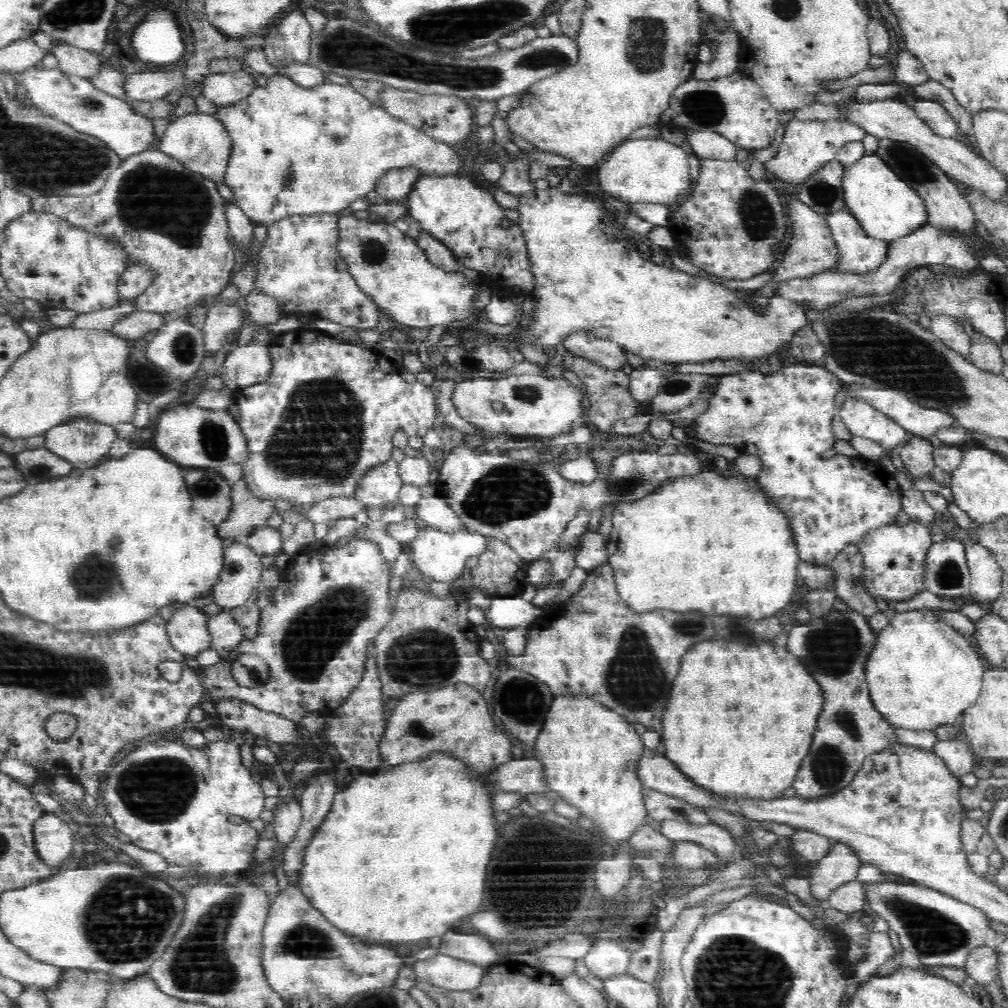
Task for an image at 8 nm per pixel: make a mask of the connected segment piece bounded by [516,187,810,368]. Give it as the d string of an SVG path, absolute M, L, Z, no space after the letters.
M549 187L545 190L534 189L532 192L520 196L520 204L516 209L521 216L519 225L523 228L524 236L527 240L532 272L535 273L536 280L538 280L535 288L536 292L532 295L538 303L535 309L535 323L531 328L531 337L534 337L536 339L535 342L539 342L539 344L555 346L560 342L562 343L566 336L576 330L588 330L598 333L600 337L612 339L614 342L625 346L628 352L640 356L646 362L652 361L661 364L663 368L678 364L752 364L759 363L762 358L768 358L768 356L772 356L778 350L790 352L790 348L794 344L794 336L810 323L808 318L806 318L805 312L802 312L796 304L790 304L788 300L782 300L781 297L770 295L768 306L758 310L758 308L748 306L744 299L742 300L736 295L733 289L714 283L710 279L706 279L706 277L689 275L679 269L671 269L664 265L658 265L650 259L643 258L640 256L640 251L636 249L636 246L629 242L627 233L612 224L608 212L604 212L594 200L587 199L583 193L565 194L558 187Z

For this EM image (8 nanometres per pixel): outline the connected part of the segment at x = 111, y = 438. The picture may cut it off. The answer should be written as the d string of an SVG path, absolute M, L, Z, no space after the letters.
M73 417L45 434L45 447L70 462L98 460L119 438L113 425L88 417Z

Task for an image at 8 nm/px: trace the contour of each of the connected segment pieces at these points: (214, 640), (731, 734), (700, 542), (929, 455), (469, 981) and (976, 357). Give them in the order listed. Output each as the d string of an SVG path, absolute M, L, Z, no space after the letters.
M228 613L210 617L208 630L212 650L234 650L245 638L243 628Z
M702 640L698 644L694 644L680 662L680 672L672 684L672 694L668 698L668 706L664 712L664 728L661 735L664 746L666 747L665 757L672 761L679 772L688 776L696 784L710 789L720 795L732 795L740 797L752 797L763 800L773 800L780 797L784 790L791 788L796 776L798 775L802 758L808 754L810 750L810 742L812 736L816 732L816 722L818 716L823 711L824 698L822 684L818 684L818 680L810 674L810 670L802 664L802 660L794 654L788 652L786 646L776 646L774 642L766 642L766 640L758 640L758 642L728 642L728 640Z
M700 470L700 472L688 474L688 476L668 476L666 480L662 480L660 485L652 490L652 492L646 494L646 496L642 496L638 498L638 500L634 500L632 502L622 502L616 503L615 509L613 510L612 515L613 525L611 529L611 533L607 539L607 549L608 549L608 564L615 568L616 571L616 584L619 587L620 596L631 605L632 608L639 609L644 612L644 610L652 609L652 608L672 608L672 610L690 610L690 608L702 608L704 612L716 612L716 616L720 616L720 614L726 615L726 610L732 610L734 614L738 612L738 614L746 614L746 616L750 616L750 618L764 618L764 616L772 616L772 614L776 614L779 612L784 606L792 600L792 596L794 596L794 590L796 590L796 580L798 580L799 576L799 564L803 561L799 555L799 549L797 548L797 542L794 539L794 517L791 516L790 512L787 512L786 508L783 508L782 501L775 500L775 496L771 496L770 492L767 492L766 488L763 488L763 484L759 481L756 476L748 476L747 474L741 473L737 477L732 476L726 470L720 473L716 473L716 471L712 470Z
M915 435L912 440L906 442L897 450L909 474L917 479L926 472L931 472L935 467L933 454L937 446L938 444L933 438Z
M442 953L413 964L418 982L456 992L471 991L480 986L488 965L457 959Z
M974 330L968 358L972 360L974 365L982 368L984 371L1001 374L1005 364L1000 351L1000 344L980 333L980 331Z

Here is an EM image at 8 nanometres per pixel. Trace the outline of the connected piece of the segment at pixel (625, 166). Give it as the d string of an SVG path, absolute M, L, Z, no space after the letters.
M658 137L629 139L616 146L597 166L599 186L620 201L666 205L688 188L690 167L684 148Z

